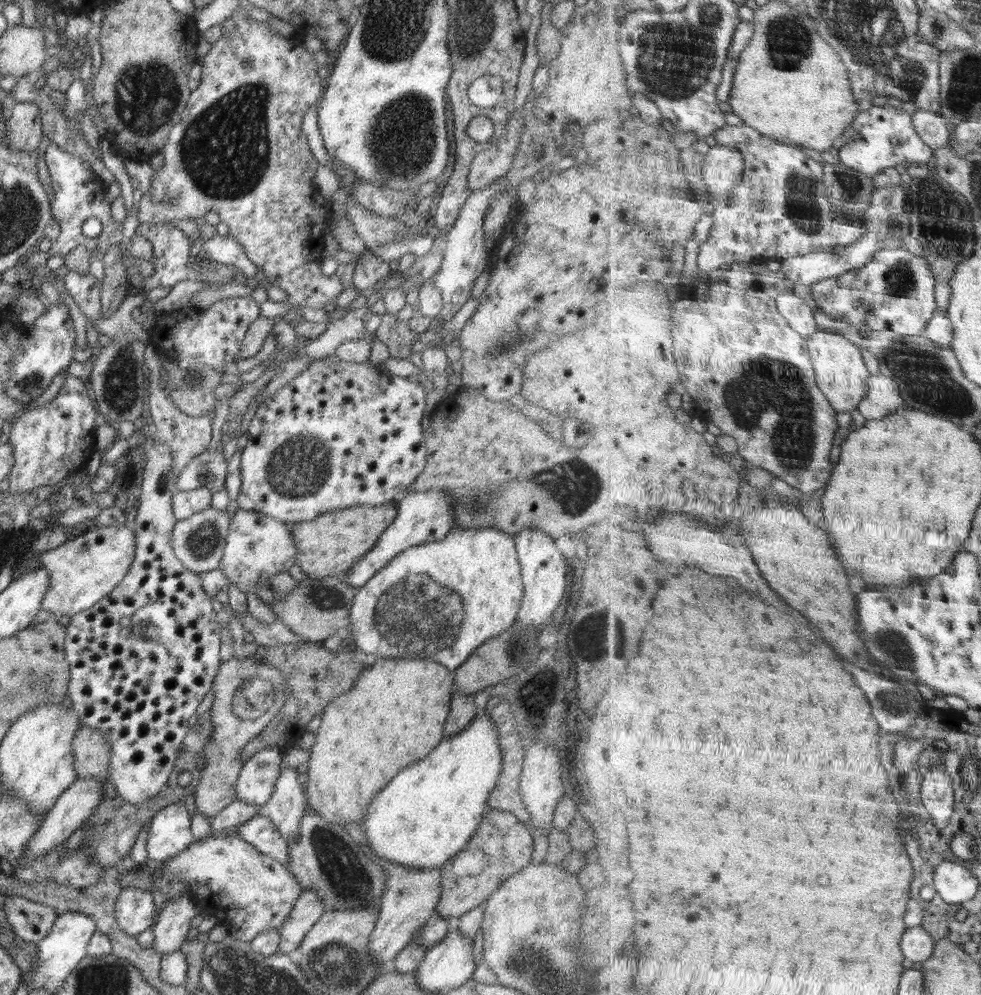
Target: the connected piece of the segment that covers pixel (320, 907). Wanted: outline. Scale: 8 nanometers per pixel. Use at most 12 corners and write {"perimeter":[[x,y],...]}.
{"perimeter":[[302,890],[280,927],[278,953],[298,948],[325,906]]}

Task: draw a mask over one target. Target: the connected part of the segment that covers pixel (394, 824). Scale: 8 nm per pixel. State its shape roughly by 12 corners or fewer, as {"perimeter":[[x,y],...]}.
{"perimeter":[[478,711],[377,792],[367,851],[440,869],[477,831],[498,782]]}

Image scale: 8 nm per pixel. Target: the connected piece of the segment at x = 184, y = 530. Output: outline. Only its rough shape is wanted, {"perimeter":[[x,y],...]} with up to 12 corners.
{"perimeter":[[208,508],[177,520],[176,558],[194,574],[214,570],[231,518]]}

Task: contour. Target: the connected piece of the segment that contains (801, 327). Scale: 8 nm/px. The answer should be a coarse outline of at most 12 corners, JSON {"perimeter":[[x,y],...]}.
{"perimeter":[[789,287],[780,312],[806,338],[821,328],[812,306]]}

